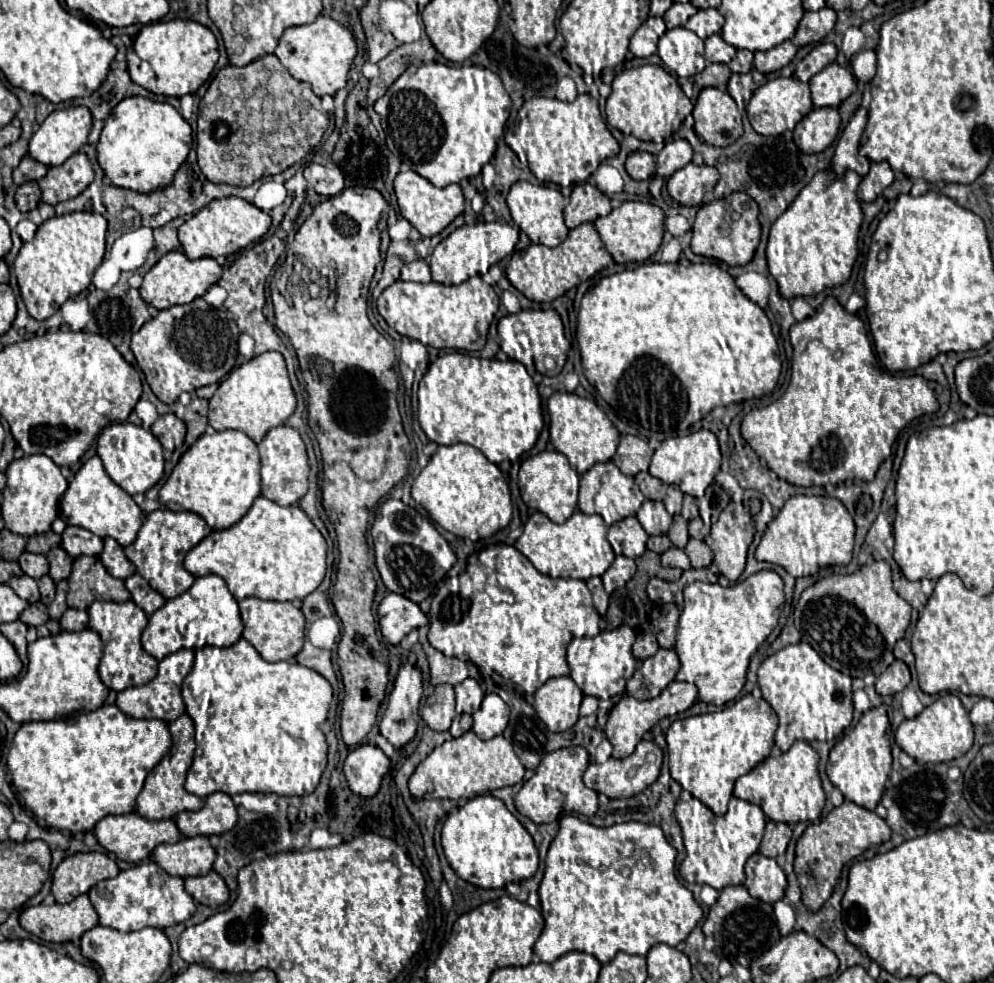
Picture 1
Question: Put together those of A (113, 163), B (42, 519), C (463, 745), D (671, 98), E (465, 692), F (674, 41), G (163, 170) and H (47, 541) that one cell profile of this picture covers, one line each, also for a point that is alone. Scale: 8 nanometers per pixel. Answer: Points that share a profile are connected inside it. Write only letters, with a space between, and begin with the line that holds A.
A G
B
C
D
E
F
H

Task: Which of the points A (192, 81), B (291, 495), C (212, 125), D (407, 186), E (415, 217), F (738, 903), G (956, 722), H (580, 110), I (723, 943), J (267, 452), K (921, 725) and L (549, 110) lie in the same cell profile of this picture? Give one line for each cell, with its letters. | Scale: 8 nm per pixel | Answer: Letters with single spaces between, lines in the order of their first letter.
A
B J
C
D E
F I
G K
H L

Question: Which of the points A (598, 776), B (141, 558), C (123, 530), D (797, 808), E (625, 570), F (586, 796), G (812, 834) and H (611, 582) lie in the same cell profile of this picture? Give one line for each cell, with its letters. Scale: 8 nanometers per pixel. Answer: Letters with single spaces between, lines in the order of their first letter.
A
B
C
D
E H
F
G

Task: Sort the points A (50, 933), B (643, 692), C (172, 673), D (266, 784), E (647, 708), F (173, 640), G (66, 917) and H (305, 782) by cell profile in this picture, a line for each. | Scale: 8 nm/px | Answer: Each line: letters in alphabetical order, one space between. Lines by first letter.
A G
B
C
D H
E
F

